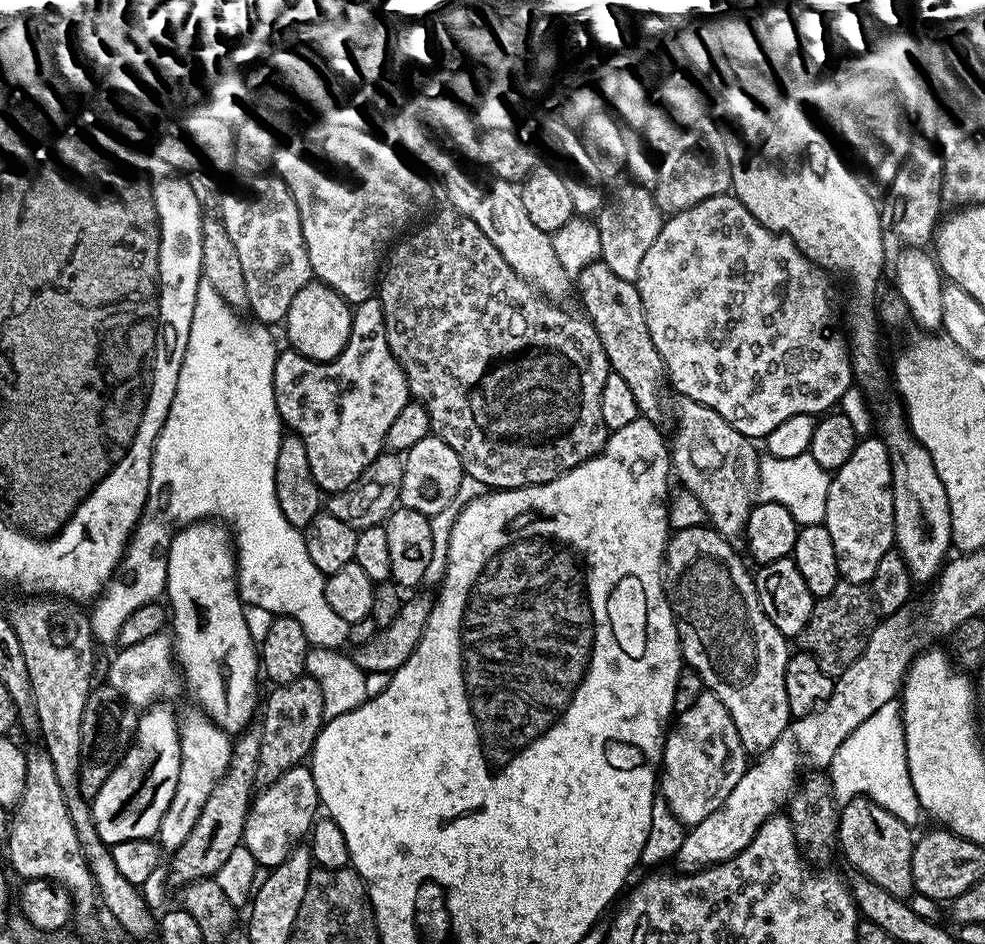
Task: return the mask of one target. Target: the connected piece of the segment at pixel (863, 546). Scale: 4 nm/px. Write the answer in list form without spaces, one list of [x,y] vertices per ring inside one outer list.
[[[864,438],[846,458],[846,462],[831,473],[826,494],[824,525],[830,530],[834,554],[838,554],[838,570],[843,579],[867,585],[878,570],[878,562],[893,551],[896,543],[894,526],[894,490],[892,463],[883,439]]]

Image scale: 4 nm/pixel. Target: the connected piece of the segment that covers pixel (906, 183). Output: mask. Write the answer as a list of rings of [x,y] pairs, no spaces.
[[[923,138],[917,139],[908,157],[901,162],[898,174],[894,174],[886,186],[888,197],[882,200],[885,261],[895,262],[906,249],[927,249],[933,243],[936,229],[942,220],[940,208],[944,204],[944,154],[943,147],[927,144]]]

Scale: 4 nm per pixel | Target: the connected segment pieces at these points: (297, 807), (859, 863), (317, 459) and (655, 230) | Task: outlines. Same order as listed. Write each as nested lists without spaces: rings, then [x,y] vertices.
[[[301,766],[286,770],[286,774],[278,777],[267,788],[259,789],[250,801],[244,838],[242,844],[250,850],[257,865],[269,870],[281,864],[300,840],[309,835],[312,825],[318,819],[318,809],[321,807],[320,795],[314,786],[314,774],[311,767]]]
[[[855,796],[852,800],[843,801],[840,813],[840,830],[838,833],[839,851],[844,851],[846,859],[857,872],[866,874],[870,882],[882,886],[894,898],[907,901],[912,896],[912,845],[913,829],[903,824],[890,810],[878,806],[868,796]]]
[[[373,298],[355,305],[350,326],[350,338],[344,349],[333,360],[311,360],[301,352],[281,351],[274,362],[274,402],[285,425],[302,442],[306,442],[306,454],[310,457],[310,474],[318,482],[321,493],[347,492],[360,476],[385,451],[386,430],[394,418],[410,402],[410,393],[404,367],[394,358],[390,342],[386,342],[384,311],[379,299]]]
[[[635,182],[627,183],[607,193],[604,205],[595,213],[594,221],[601,238],[599,259],[620,278],[635,282],[638,270],[642,270],[642,258],[646,258],[654,238],[658,238],[665,217],[656,204],[655,195],[647,187]]]

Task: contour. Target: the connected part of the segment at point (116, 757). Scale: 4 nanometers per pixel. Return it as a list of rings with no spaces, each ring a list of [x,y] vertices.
[[[104,682],[102,686],[93,687],[88,696],[86,710],[82,710],[82,730],[84,747],[80,757],[80,795],[91,798],[102,790],[102,782],[110,778],[114,766],[128,750],[128,745],[136,739],[137,709],[111,684]]]

